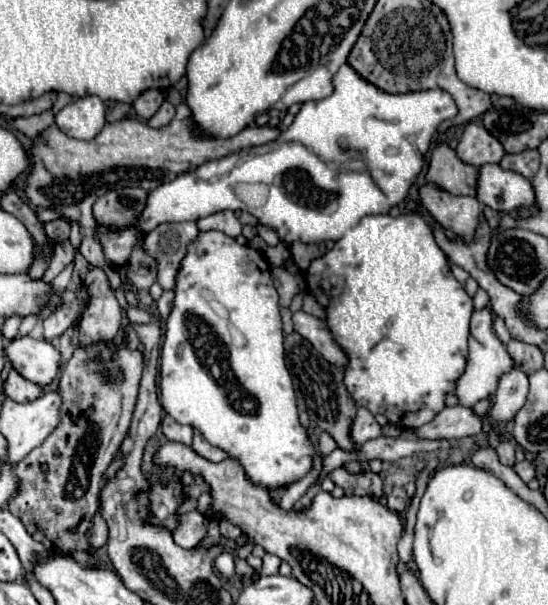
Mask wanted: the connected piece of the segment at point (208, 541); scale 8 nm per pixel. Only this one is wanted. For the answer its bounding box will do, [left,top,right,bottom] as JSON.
[198,520,220,548]

